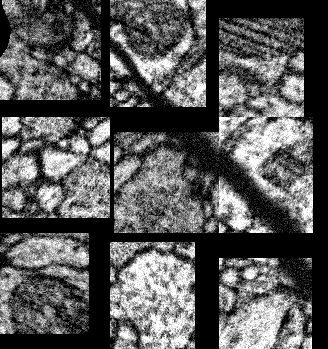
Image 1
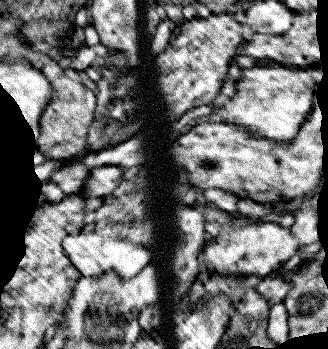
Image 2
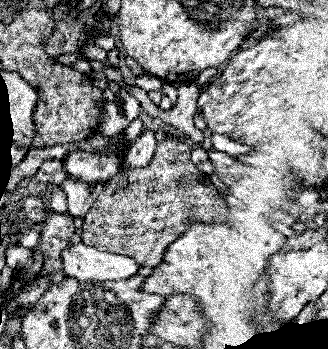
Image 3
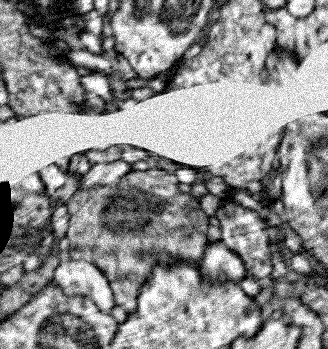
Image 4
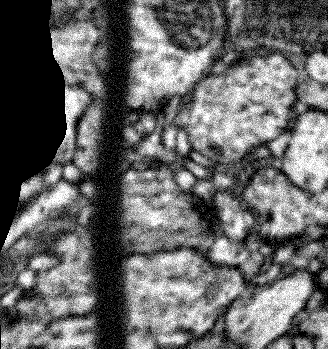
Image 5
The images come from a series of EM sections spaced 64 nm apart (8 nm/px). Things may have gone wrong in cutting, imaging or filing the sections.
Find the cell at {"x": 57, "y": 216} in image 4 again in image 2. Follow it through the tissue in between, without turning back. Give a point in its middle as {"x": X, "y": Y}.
{"x": 104, "y": 179}

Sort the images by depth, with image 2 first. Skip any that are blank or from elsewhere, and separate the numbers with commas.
2, 5, 3, 1, 4

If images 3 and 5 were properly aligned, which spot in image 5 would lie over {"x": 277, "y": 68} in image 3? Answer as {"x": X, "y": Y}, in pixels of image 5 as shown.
{"x": 233, "y": 95}

